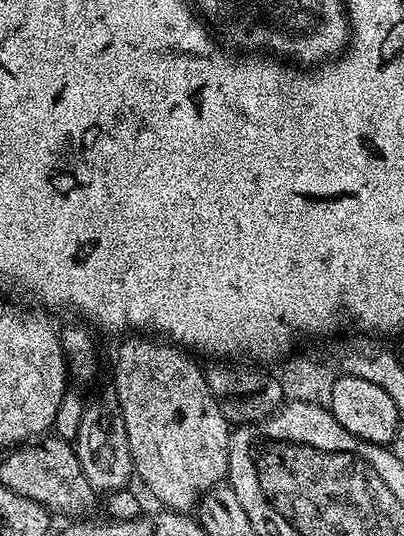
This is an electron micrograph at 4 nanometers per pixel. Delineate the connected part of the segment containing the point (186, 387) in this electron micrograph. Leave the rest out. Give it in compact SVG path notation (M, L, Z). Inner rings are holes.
M128 337L124 344L116 351L116 368L112 371L112 383L116 386L114 396L116 406L119 408L122 421L125 422L126 434L129 438L130 457L132 458L132 469L135 478L144 482L144 487L157 499L161 508L169 511L179 511L188 513L195 508L200 502L200 498L205 495L211 487L216 486L227 476L228 473L228 441L230 438L230 424L228 418L222 413L222 409L218 405L218 401L210 393L208 388L208 376L195 363L197 360L193 358L187 350L181 349L179 346L173 345L168 341L161 341L156 337Z

